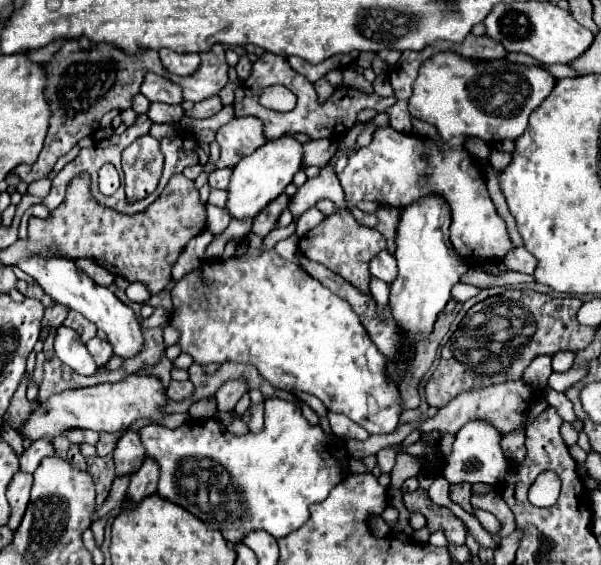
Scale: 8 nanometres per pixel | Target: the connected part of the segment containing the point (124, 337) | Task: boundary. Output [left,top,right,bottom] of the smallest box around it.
[17,256,143,360]

